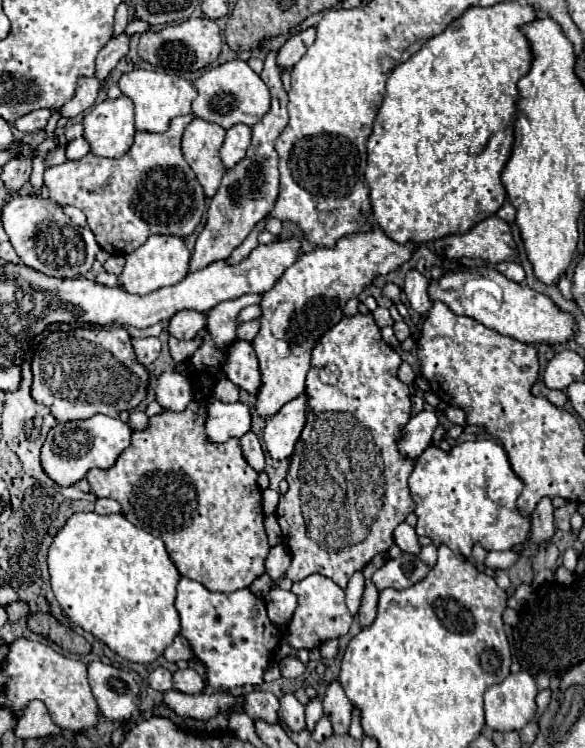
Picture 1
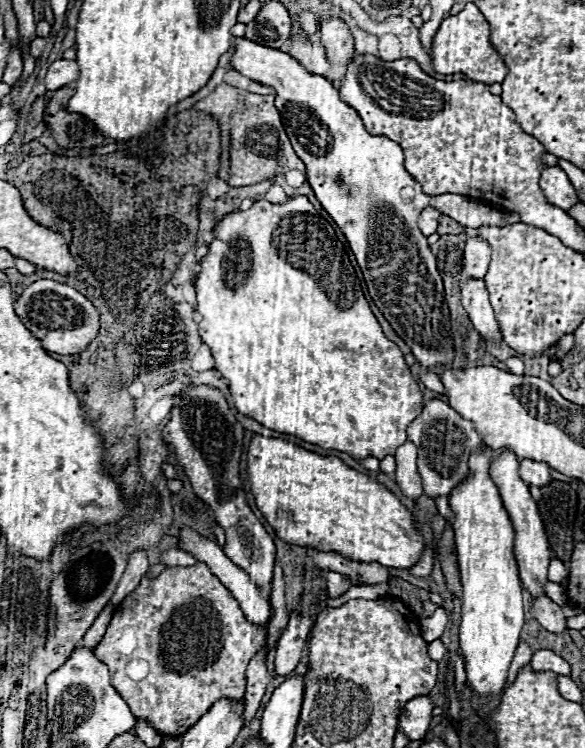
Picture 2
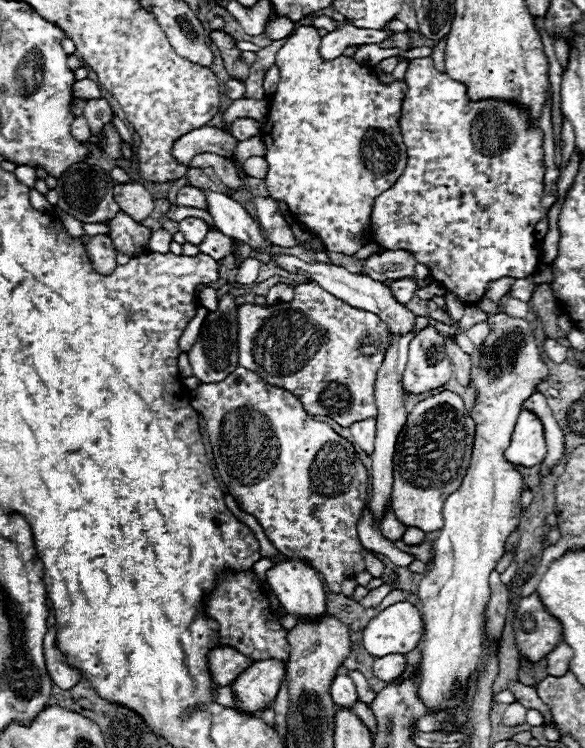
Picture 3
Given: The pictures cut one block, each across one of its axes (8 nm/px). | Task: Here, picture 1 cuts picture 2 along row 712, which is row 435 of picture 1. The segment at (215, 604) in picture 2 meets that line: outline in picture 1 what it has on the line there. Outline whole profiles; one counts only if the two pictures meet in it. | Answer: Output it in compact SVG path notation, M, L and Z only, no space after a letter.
M210 334L204 344L190 356L190 380L194 384L196 396L184 412L162 412L150 418L148 430L134 432L132 444L120 454L116 464L108 470L90 470L88 484L96 498L114 498L120 502L124 516L140 530L160 538L174 560L178 572L190 580L204 584L210 592L234 592L248 588L258 576L264 574L264 560L270 550L262 520L262 492L256 484L258 472L244 460L240 450L240 440L230 438L224 444L208 442L204 434L206 422L206 388L210 384L208 376L214 376L222 362L226 360L226 348L216 348Z

